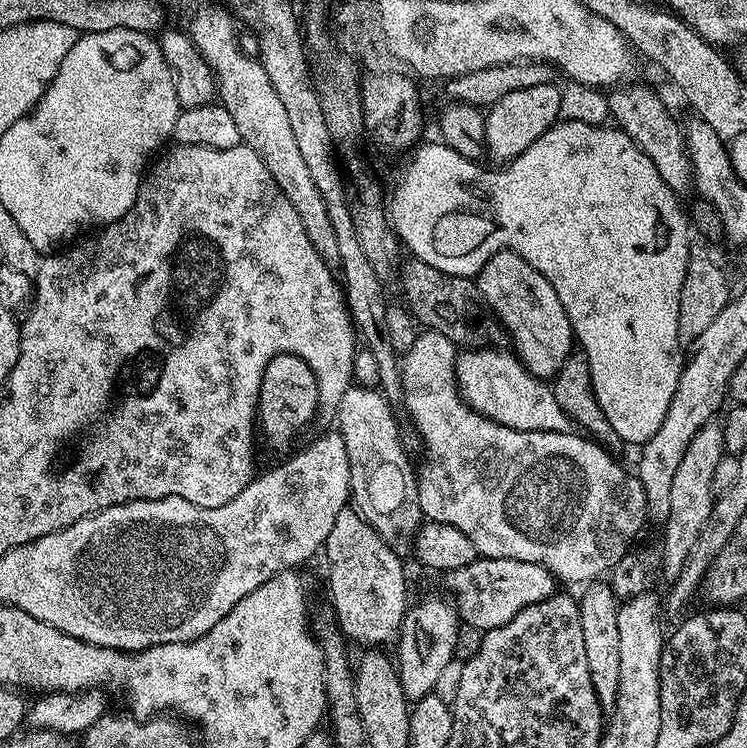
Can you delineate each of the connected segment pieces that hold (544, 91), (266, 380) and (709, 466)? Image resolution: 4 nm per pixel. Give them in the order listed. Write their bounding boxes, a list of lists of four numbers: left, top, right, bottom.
[[484,83,561,162],[258,356,321,449],[660,422,725,581]]

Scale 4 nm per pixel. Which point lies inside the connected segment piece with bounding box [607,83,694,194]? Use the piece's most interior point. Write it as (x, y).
(639, 113)

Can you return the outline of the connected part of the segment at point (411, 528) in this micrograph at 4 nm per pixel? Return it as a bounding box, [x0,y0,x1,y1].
[334,386,422,550]

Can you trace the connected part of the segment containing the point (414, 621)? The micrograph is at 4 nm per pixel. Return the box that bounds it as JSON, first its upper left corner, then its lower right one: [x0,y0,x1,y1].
[394,596,461,702]

